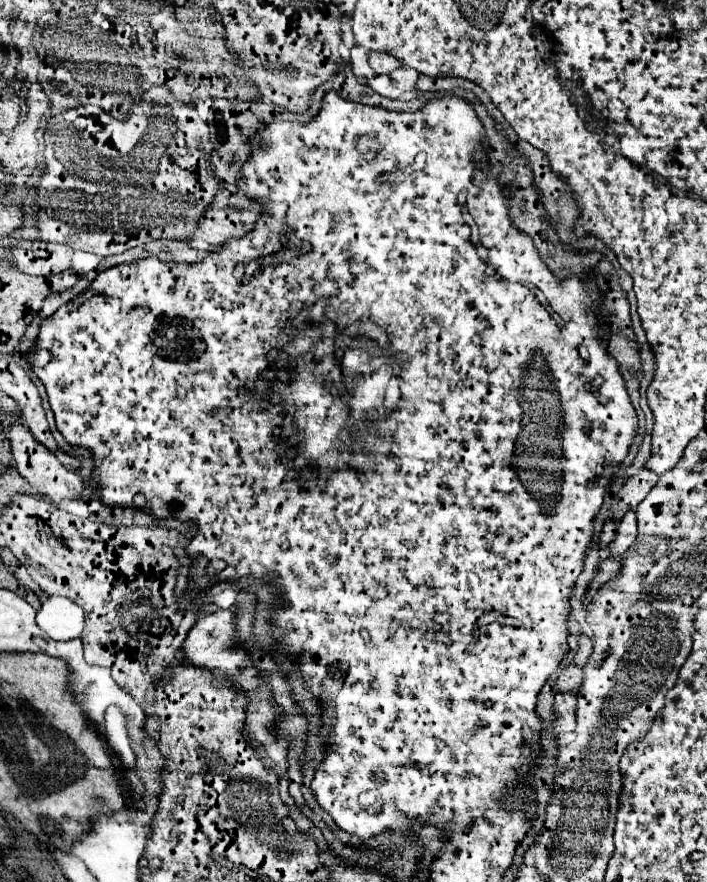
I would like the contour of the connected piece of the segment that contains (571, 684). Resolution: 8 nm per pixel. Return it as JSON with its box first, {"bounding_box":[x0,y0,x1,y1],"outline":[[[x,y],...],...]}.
{"bounding_box":[556,663,584,691],"outline":[[[572,663],[566,669],[562,669],[562,673],[556,681],[556,689],[558,691],[574,691],[582,685],[582,679],[584,679],[584,671]]]}

